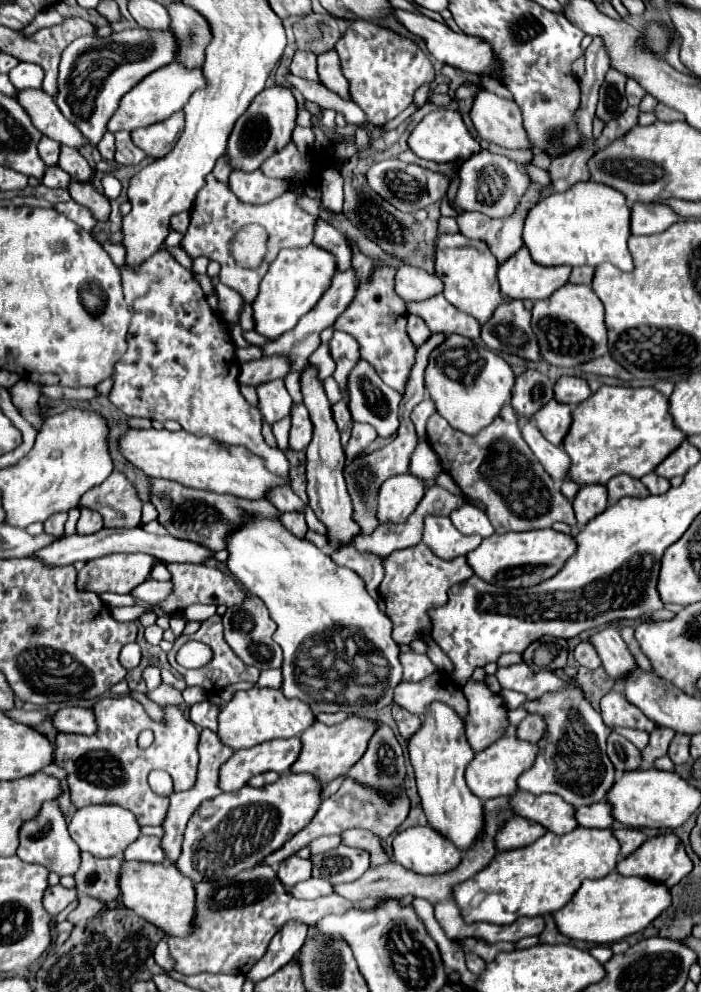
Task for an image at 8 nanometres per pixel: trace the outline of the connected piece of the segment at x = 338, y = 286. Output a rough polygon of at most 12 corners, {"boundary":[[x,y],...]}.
{"boundary":[[353,269],[335,273],[319,305],[275,341],[263,357],[283,355],[291,373],[307,365],[357,291]]}

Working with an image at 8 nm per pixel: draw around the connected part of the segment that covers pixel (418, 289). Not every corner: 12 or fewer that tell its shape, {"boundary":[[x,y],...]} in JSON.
{"boundary":[[413,265],[395,273],[403,301],[423,301],[443,291],[435,273]]}

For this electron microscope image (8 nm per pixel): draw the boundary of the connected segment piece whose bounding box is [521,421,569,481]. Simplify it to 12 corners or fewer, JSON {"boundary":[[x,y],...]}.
{"boundary":[[533,421],[521,427],[525,443],[555,481],[565,481],[569,457],[551,445]]}

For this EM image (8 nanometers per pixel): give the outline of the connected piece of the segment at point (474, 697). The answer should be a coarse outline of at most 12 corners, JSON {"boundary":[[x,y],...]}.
{"boundary":[[475,679],[469,701],[467,739],[479,753],[503,737],[507,707]]}

